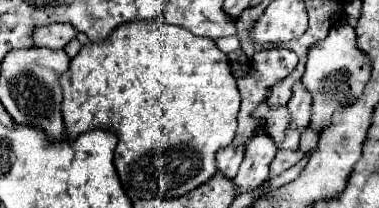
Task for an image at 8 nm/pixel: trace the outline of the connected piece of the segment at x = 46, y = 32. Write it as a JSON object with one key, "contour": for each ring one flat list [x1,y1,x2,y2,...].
{"contour":[[45,25,45,27,35,27,33,29,33,43,37,47,47,47,47,49,63,49,73,37,77,37,77,29,69,25]]}

